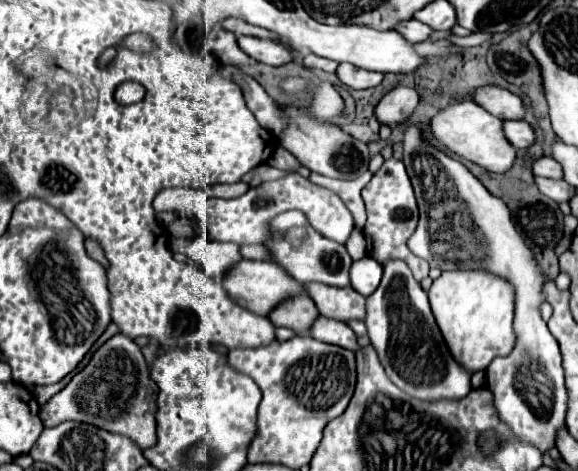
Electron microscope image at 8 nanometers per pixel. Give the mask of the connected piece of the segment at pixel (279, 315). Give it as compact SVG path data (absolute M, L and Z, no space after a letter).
M293 296L293 300L285 300L285 304L277 304L273 308L273 316L267 316L275 326L293 328L297 334L305 334L313 320L317 318L317 308L313 300L305 296Z

